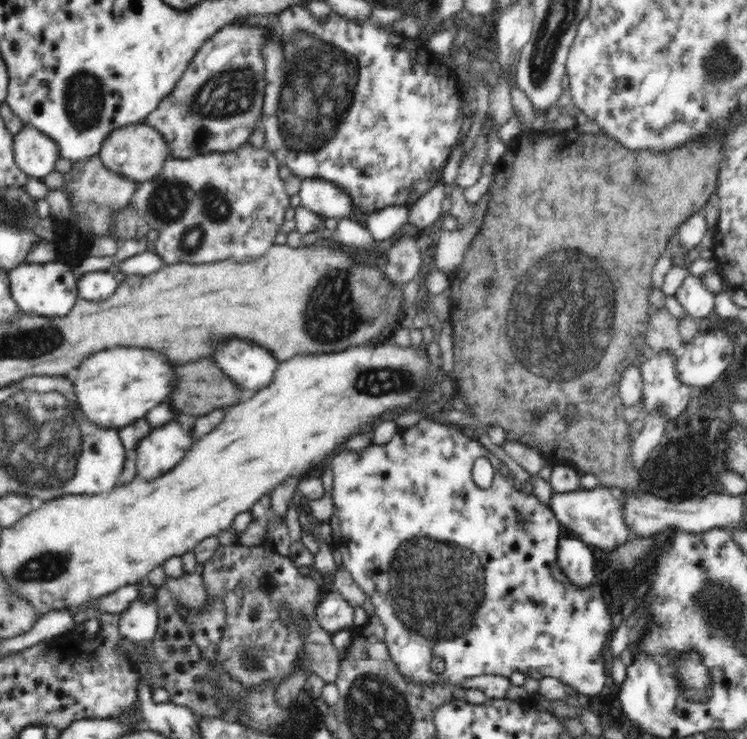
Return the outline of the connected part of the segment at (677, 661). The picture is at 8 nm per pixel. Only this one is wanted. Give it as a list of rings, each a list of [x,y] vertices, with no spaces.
[[[688,649],[673,656],[673,668],[675,668],[675,677],[682,687],[682,695],[690,702],[708,702],[711,692],[710,671],[702,663],[700,653],[694,649]]]

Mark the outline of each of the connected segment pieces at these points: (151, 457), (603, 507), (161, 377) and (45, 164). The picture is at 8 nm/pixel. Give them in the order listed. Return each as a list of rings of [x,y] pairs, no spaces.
[[[180,422],[156,427],[135,449],[136,473],[144,481],[157,480],[174,468],[192,447],[192,430]]]
[[[599,485],[594,490],[579,489],[575,492],[554,493],[549,508],[552,509],[560,524],[566,526],[582,542],[588,546],[596,546],[600,550],[614,550],[622,544],[634,539],[636,535],[630,534],[630,529],[624,521],[624,503],[621,491],[615,488]]]
[[[114,347],[94,353],[65,376],[74,387],[75,401],[80,402],[86,419],[96,427],[118,430],[145,419],[152,408],[168,402],[175,382],[174,362],[158,351],[136,347]]]
[[[24,125],[13,135],[13,155],[20,170],[28,177],[44,178],[54,170],[59,148],[49,136]]]

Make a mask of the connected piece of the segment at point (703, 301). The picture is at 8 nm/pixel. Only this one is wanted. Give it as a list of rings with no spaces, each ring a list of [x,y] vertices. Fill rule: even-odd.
[[[688,275],[675,293],[688,316],[700,320],[714,310],[715,294],[706,288],[700,277]]]

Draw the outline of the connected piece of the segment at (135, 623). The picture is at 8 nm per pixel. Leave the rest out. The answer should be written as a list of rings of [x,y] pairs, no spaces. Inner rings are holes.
[[[139,597],[137,601],[121,614],[118,631],[120,636],[136,643],[142,650],[150,648],[158,628],[158,604],[156,599],[145,601]]]

